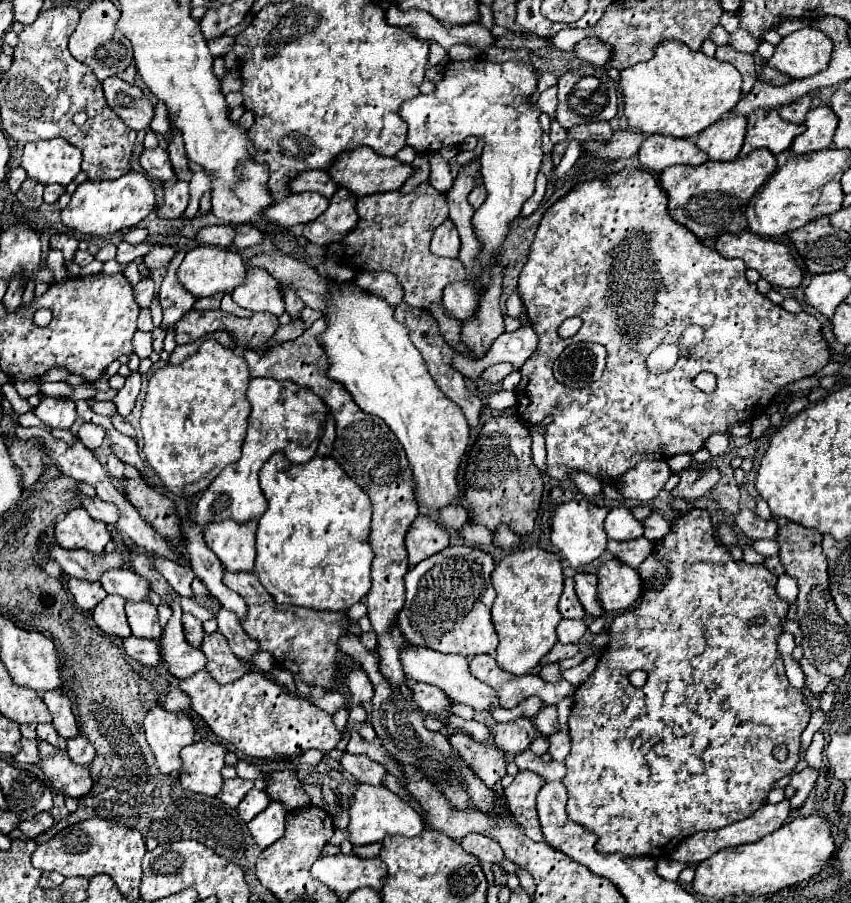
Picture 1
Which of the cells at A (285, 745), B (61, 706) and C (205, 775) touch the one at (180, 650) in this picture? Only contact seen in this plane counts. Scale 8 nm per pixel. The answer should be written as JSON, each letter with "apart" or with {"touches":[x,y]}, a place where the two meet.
{"A":{"touches":[191,675]},"B":"apart","C":"apart"}

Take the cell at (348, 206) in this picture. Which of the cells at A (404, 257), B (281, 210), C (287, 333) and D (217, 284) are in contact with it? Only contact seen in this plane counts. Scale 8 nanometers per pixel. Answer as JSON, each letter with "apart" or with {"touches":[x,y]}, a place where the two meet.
{"A":{"touches":[357,222]},"B":{"touches":[319,215]},"C":"apart","D":"apart"}

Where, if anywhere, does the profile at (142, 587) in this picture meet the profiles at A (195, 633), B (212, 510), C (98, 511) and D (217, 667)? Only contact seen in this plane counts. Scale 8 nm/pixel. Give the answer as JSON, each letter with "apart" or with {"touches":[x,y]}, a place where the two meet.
{"A":"apart","B":"apart","C":"apart","D":"apart"}

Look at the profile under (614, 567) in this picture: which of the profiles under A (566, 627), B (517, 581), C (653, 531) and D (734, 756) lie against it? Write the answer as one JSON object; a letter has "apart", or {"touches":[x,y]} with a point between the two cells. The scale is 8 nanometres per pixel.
{"A":"apart","B":"apart","C":"apart","D":{"touches":[640,591]}}

